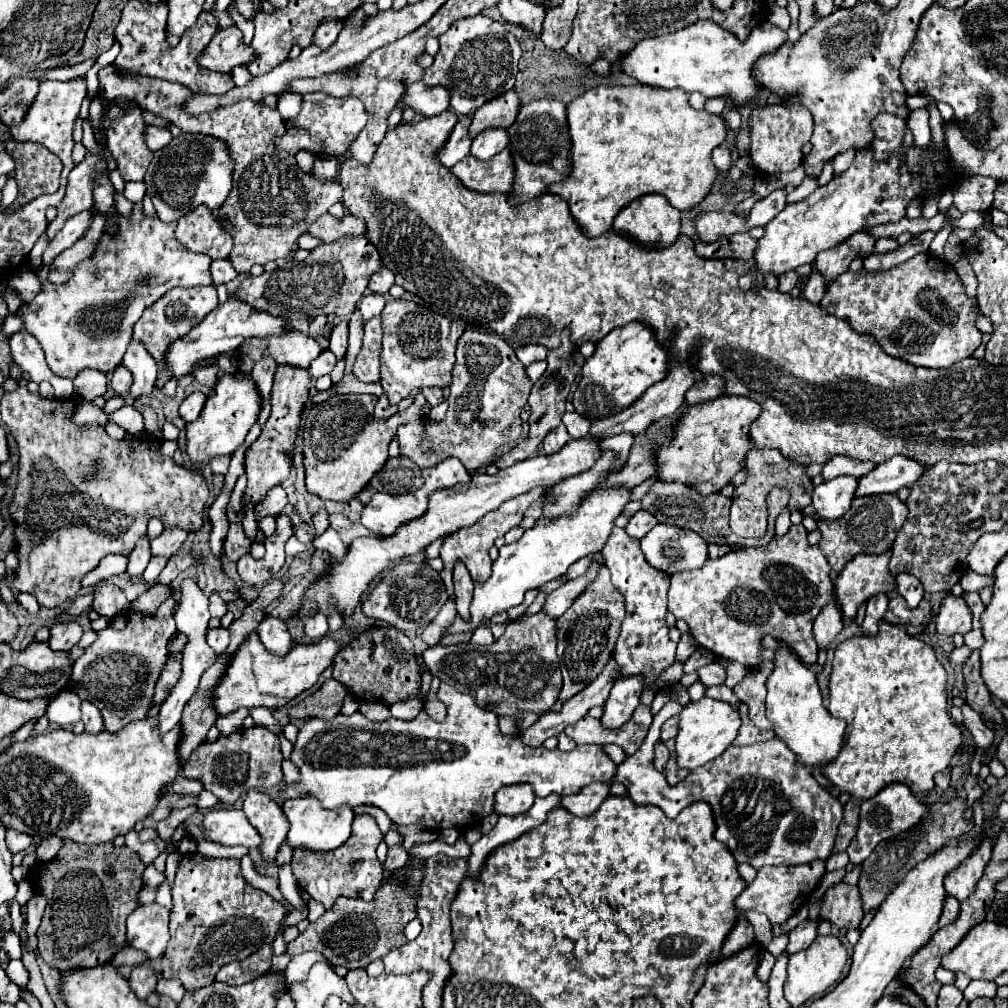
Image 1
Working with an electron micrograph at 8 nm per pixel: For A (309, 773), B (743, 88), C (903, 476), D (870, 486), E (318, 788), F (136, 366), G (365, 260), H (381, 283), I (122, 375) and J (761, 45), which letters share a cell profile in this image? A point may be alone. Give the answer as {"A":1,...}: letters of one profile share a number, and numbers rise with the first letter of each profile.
{"A":1,"B":2,"C":3,"D":3,"E":1,"F":4,"G":5,"H":6,"I":7,"J":2}

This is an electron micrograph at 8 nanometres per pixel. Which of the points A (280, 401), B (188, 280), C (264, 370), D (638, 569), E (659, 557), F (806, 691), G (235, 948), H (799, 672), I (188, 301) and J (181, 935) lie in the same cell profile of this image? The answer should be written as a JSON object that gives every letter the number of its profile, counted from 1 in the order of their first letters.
{"A":1,"B":2,"C":3,"D":4,"E":5,"F":6,"G":7,"H":6,"I":8,"J":7}

